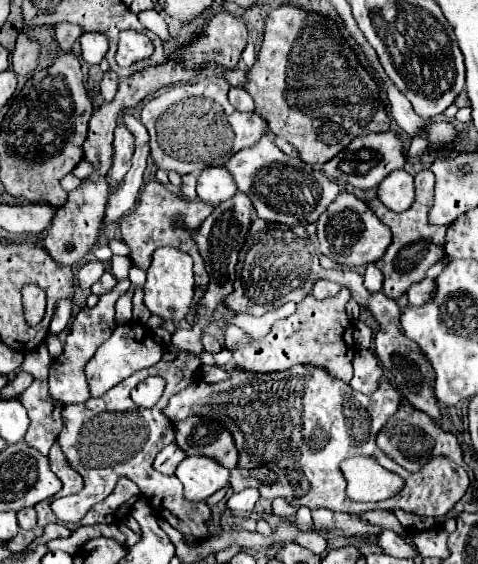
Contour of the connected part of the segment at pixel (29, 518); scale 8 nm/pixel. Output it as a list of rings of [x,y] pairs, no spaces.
[[[26,507],[18,511],[18,523],[24,529],[34,529],[36,527],[36,511],[34,507]]]

